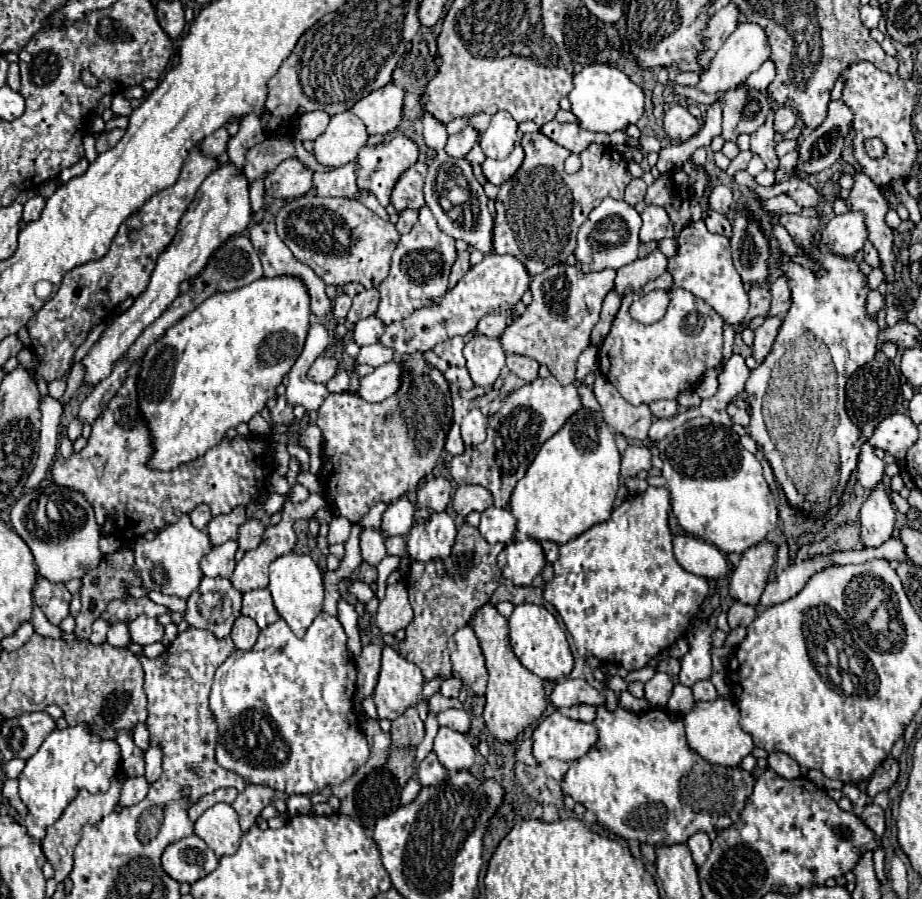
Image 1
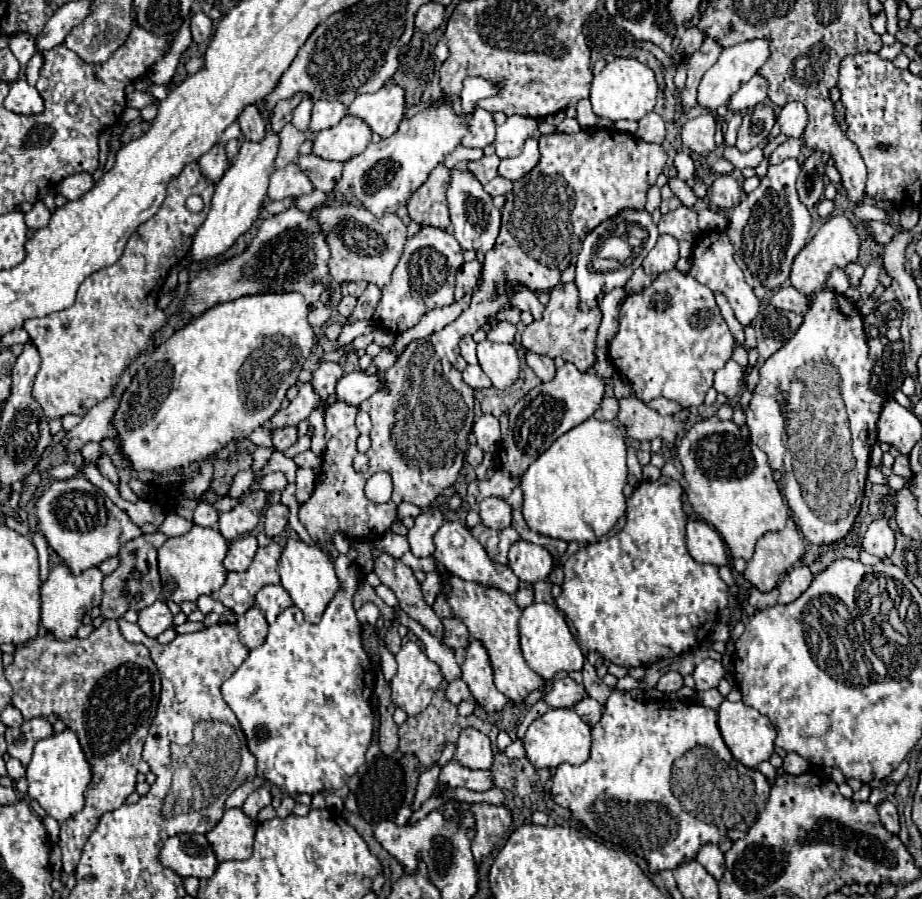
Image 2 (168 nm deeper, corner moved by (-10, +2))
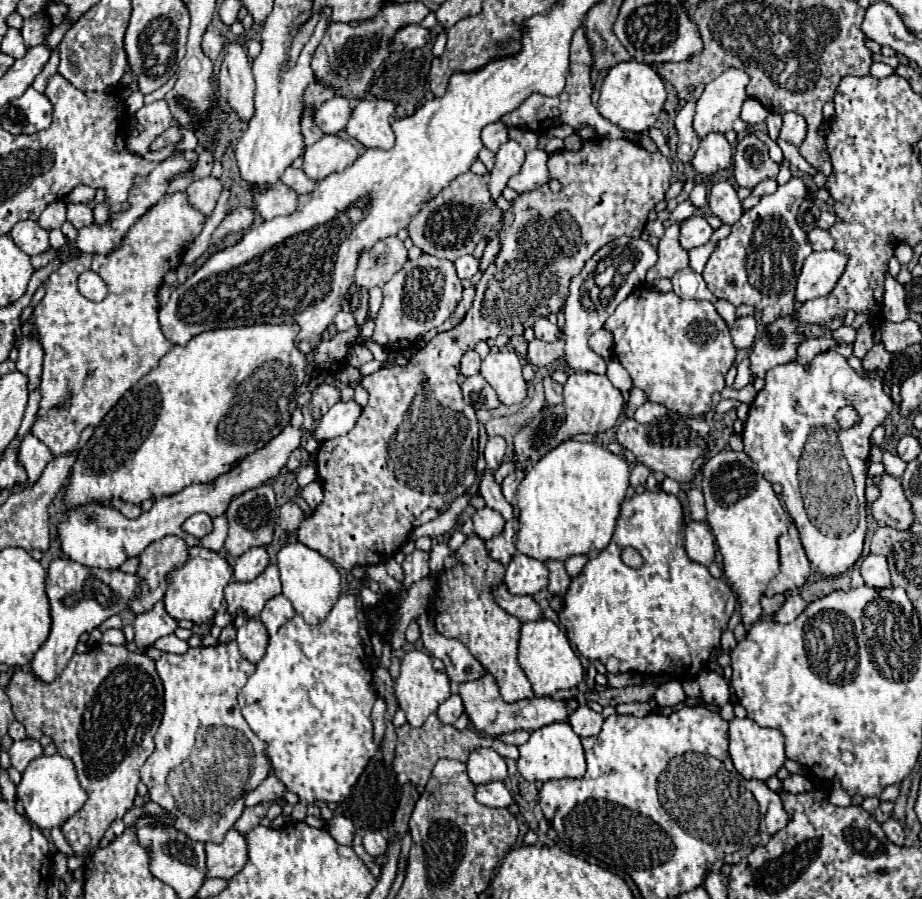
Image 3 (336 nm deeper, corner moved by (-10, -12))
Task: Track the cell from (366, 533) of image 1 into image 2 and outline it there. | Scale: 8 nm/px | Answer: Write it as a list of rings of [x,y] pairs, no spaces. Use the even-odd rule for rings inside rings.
[[[383,554],[375,560],[375,574],[385,586],[389,586],[395,592],[403,612],[407,612],[433,636],[443,638],[443,622],[433,612],[433,608],[425,604],[421,594],[421,584],[415,580],[413,570],[409,566],[405,566],[401,560],[389,554]]]

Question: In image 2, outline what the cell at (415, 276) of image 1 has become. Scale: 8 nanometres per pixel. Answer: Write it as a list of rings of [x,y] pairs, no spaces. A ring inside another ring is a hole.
[[[431,226],[421,228],[413,238],[407,238],[403,256],[391,274],[391,282],[381,288],[381,300],[375,310],[375,320],[385,330],[401,334],[413,328],[425,312],[453,304],[455,276],[461,264],[463,250],[449,232],[435,230]]]

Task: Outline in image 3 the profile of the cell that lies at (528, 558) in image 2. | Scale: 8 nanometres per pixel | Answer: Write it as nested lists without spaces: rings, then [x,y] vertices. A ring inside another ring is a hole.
[[[515,554],[507,566],[505,580],[511,594],[537,594],[549,584],[549,570],[543,562],[525,554]]]

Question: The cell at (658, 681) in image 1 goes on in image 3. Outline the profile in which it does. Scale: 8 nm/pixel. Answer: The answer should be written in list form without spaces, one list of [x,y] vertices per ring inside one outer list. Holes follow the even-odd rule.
[[[665,682],[665,684],[661,684],[661,686],[657,688],[655,700],[657,700],[657,704],[663,706],[663,708],[665,708],[665,706],[673,708],[673,706],[677,706],[677,704],[681,704],[681,702],[685,700],[685,694],[683,694],[683,688],[681,688],[679,682]]]

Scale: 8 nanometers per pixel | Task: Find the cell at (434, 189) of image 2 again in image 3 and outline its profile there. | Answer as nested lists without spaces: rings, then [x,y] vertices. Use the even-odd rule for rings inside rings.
[[[465,172],[457,176],[447,188],[443,188],[435,198],[431,198],[409,222],[409,238],[415,246],[419,246],[425,254],[433,254],[437,258],[457,260],[463,254],[471,254],[481,240],[487,236],[491,240],[501,222],[501,210],[489,196],[489,174],[477,176],[473,172]]]

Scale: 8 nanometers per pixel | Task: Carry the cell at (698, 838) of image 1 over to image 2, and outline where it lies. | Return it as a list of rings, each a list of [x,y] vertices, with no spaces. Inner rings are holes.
[[[705,844],[699,854],[697,854],[697,862],[713,876],[713,878],[721,878],[725,872],[725,860],[723,860],[723,852],[719,850],[717,844]]]

